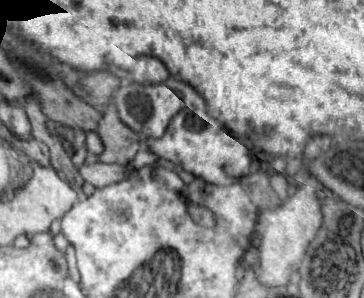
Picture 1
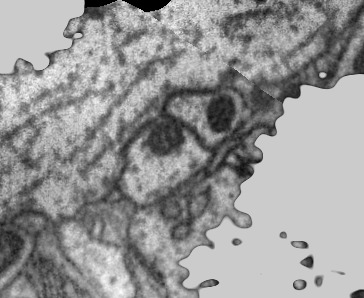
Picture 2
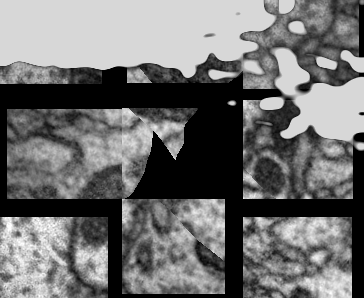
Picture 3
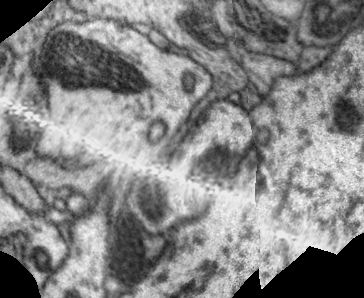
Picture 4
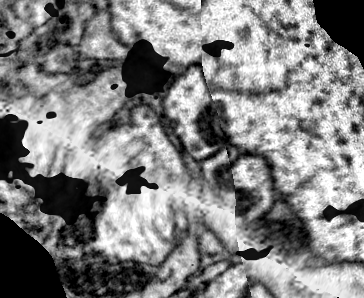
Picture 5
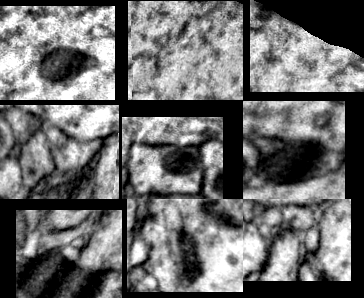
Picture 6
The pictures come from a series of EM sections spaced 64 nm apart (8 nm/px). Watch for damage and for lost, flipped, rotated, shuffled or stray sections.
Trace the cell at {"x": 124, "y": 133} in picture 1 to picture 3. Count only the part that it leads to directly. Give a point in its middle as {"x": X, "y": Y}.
{"x": 323, "y": 173}

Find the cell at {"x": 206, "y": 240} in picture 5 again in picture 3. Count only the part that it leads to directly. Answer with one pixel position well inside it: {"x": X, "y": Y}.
{"x": 336, "y": 151}

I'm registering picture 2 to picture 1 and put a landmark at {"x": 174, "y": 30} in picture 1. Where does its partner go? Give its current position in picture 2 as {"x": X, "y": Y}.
{"x": 147, "y": 69}

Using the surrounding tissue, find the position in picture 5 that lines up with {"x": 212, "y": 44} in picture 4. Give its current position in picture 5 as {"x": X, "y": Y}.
{"x": 88, "y": 87}

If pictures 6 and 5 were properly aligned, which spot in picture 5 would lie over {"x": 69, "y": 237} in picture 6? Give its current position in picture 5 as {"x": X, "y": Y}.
{"x": 29, "y": 87}

